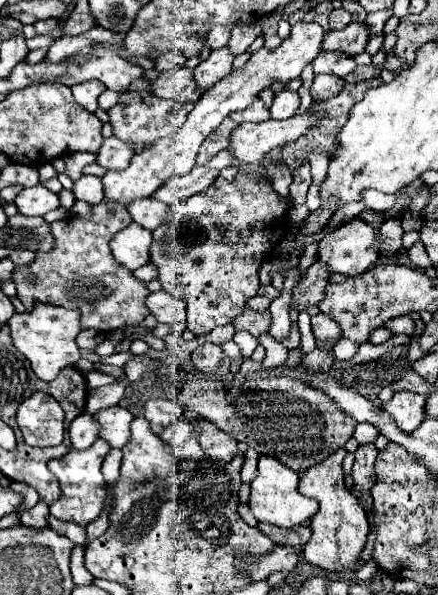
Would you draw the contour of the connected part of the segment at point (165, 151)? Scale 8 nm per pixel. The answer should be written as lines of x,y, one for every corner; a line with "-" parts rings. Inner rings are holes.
297,21
291,27
291,35
277,49
273,49
273,51
267,51
267,49
255,51
251,55
251,59
245,63
243,69
231,73
229,77
225,77
225,81
219,81
217,85
213,85
211,89
207,89
199,97
199,101
195,103
195,109
189,113
185,125
177,133
153,143
153,147
145,149
143,153
137,153
131,159
129,167
125,167
123,171
107,171
105,177
103,177
105,199
109,203
125,203
127,205
133,199
149,197
169,177
189,173
189,169
195,167
195,157
197,157
199,147
205,141
205,137
209,133
213,133
215,127
227,115
247,109
253,103
253,99
259,97
259,93
263,89
269,89
273,83
287,85
289,81
297,79
301,75
303,67
309,65
319,55
323,35
325,35
325,31
317,23
313,23
313,21

